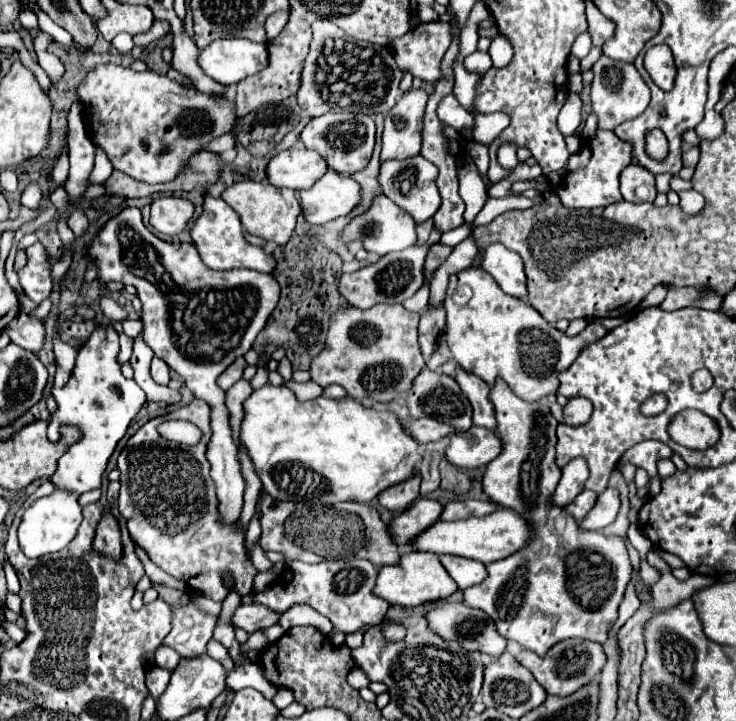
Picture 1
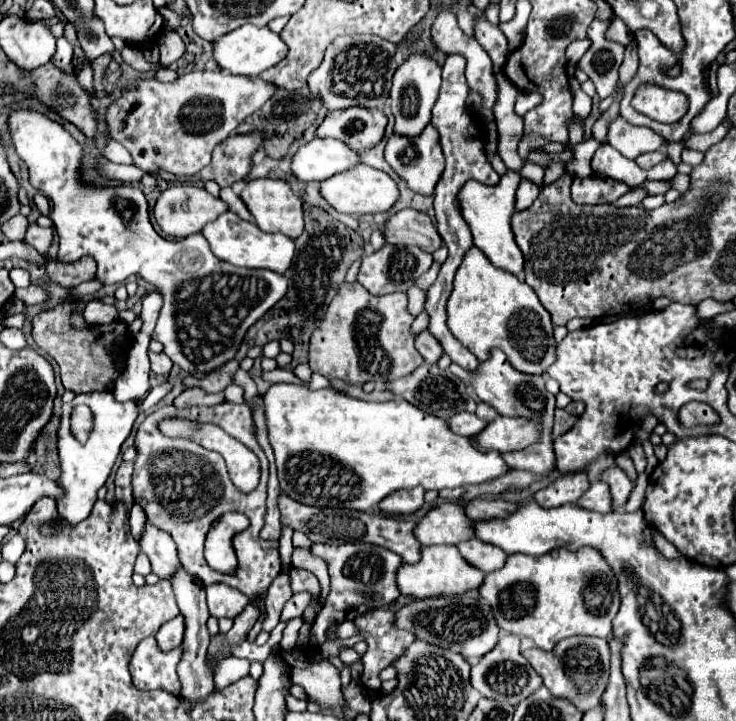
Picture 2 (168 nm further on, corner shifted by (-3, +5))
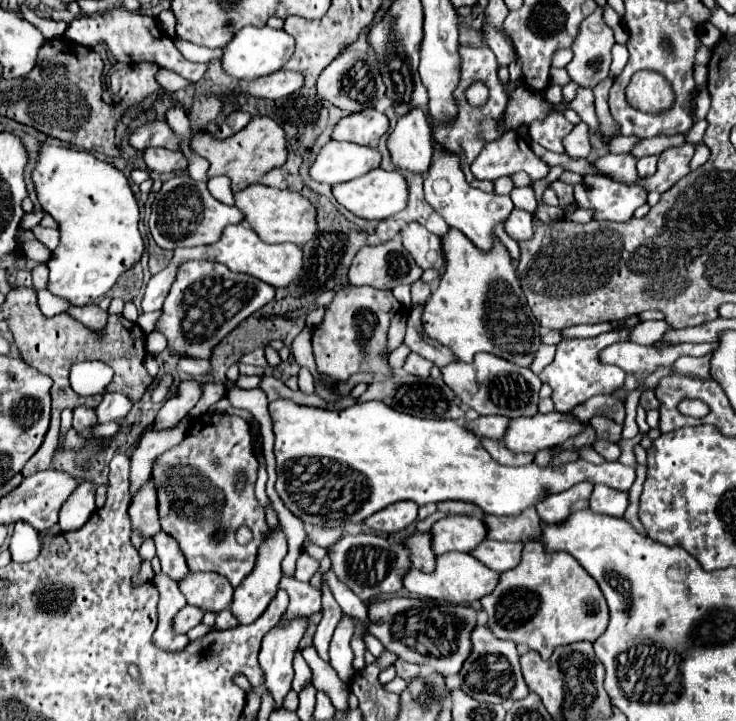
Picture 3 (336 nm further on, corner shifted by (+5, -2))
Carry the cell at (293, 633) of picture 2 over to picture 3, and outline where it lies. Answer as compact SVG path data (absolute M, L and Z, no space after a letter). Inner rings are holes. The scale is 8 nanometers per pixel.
M301 651L296 652L294 656L293 668L296 670L296 676L292 680L292 690L300 692L310 680L312 680L312 670L308 668L308 664L304 662Z

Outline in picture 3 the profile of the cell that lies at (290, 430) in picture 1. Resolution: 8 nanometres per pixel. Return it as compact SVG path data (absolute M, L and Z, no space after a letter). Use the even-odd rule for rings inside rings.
M274 400L270 402L270 416L276 434L276 492L292 514L296 514L304 524L312 524L316 528L338 528L350 522L362 524L374 512L400 500L414 500L418 506L428 502L462 500L476 504L484 514L516 516L522 514L522 510L536 506L550 494L558 494L580 480L588 480L590 484L606 484L614 490L630 490L636 478L634 466L608 460L600 466L586 462L584 458L558 466L538 466L536 462L526 466L504 466L482 448L480 438L474 432L466 430L458 422L414 418L410 414L392 410L378 400L354 404L340 412L300 406L292 400Z

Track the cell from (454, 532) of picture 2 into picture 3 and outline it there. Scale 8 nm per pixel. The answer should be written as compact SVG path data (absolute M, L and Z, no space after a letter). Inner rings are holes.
M446 516L432 526L430 534L432 534L432 548L436 554L446 554L452 550L470 552L486 538L486 524L482 522L482 518L474 518L474 516Z

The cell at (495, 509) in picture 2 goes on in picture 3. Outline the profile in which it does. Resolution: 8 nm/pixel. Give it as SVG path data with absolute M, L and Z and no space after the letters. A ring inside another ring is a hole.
M528 508L524 514L514 518L494 518L484 516L488 526L488 538L508 540L508 542L532 542L542 536L542 520L536 508Z

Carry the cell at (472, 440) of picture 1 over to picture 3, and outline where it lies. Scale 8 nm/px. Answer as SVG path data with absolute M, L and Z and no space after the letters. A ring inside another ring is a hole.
M548 412L534 414L532 418L516 418L510 422L504 444L512 452L540 452L546 448L556 448L572 436L578 436L584 424L574 414Z

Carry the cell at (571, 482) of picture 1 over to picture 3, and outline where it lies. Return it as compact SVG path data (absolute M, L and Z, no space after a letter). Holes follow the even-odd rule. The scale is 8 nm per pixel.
M578 482L572 488L560 492L560 494L552 494L546 500L542 500L536 506L542 522L546 522L546 524L562 524L562 522L566 522L566 518L570 514L574 514L578 510L586 510L592 488L594 486L590 482Z

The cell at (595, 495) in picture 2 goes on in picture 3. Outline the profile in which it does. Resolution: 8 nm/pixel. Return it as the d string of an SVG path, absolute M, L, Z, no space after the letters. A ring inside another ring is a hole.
M596 484L594 492L590 496L590 510L592 512L616 516L616 518L624 516L628 504L630 504L628 492L620 492L610 486L604 486L604 484Z

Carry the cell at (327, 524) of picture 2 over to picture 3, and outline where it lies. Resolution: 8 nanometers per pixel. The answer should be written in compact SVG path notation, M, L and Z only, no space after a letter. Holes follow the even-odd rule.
M414 532L406 538L406 546L410 548L410 560L416 570L430 572L436 566L436 554L432 550L432 536L426 532Z

